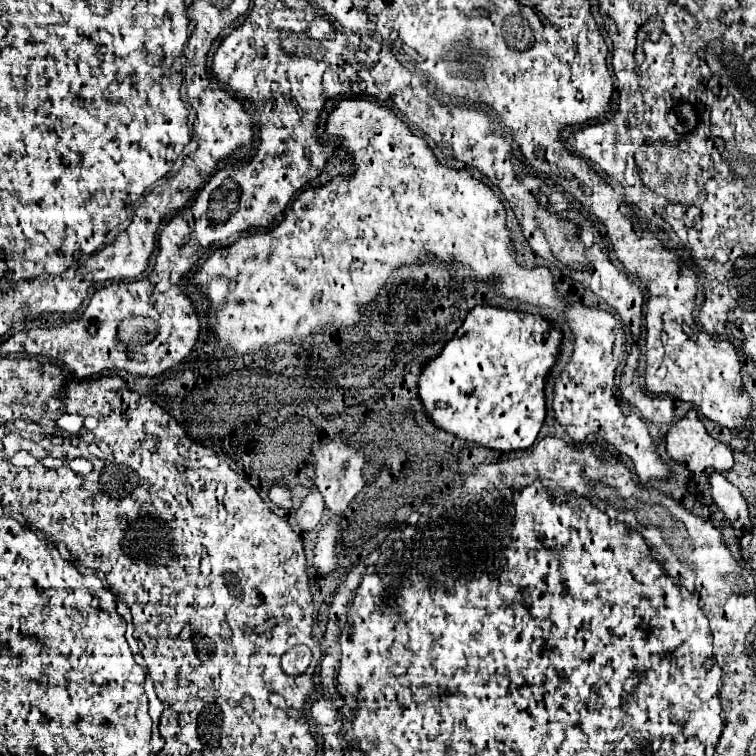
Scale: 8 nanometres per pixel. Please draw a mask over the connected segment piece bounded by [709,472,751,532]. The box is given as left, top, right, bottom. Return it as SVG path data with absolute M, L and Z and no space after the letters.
M713 472L709 476L709 484L711 484L713 502L725 514L725 518L733 524L733 528L749 532L751 530L749 512L747 512L747 502L743 500L741 492L719 472Z

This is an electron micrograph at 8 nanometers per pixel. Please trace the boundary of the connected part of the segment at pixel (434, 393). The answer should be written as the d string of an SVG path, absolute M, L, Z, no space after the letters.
M475 306L443 350L421 368L417 390L425 414L431 418L433 426L471 444L499 452L527 450L535 442L545 420L543 384L557 360L559 344L561 332L549 326L549 322L541 316L499 310L493 306Z

